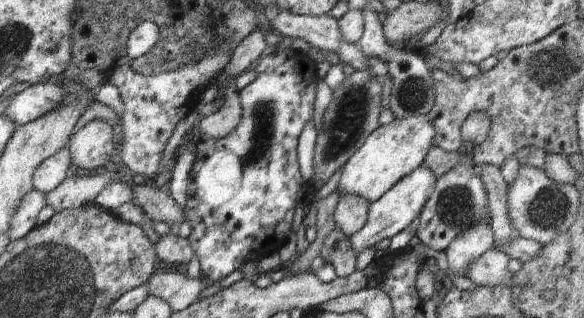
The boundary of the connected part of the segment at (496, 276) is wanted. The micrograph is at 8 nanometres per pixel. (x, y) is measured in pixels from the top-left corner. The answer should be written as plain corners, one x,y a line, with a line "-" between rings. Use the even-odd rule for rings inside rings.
490,248
475,259
465,271
465,277
477,286
508,286
513,284
508,270
510,258
498,249

